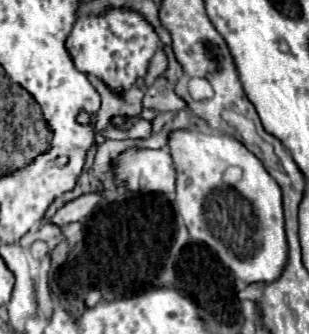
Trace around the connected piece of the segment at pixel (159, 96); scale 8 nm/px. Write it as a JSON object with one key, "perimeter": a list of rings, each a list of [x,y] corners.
{"perimeter":[[[158,78],[144,94],[142,98],[142,106],[144,108],[152,108],[152,110],[158,110],[158,112],[164,112],[164,110],[182,110],[186,108],[184,100],[178,98],[172,90],[174,86],[166,80],[166,78]]]}

